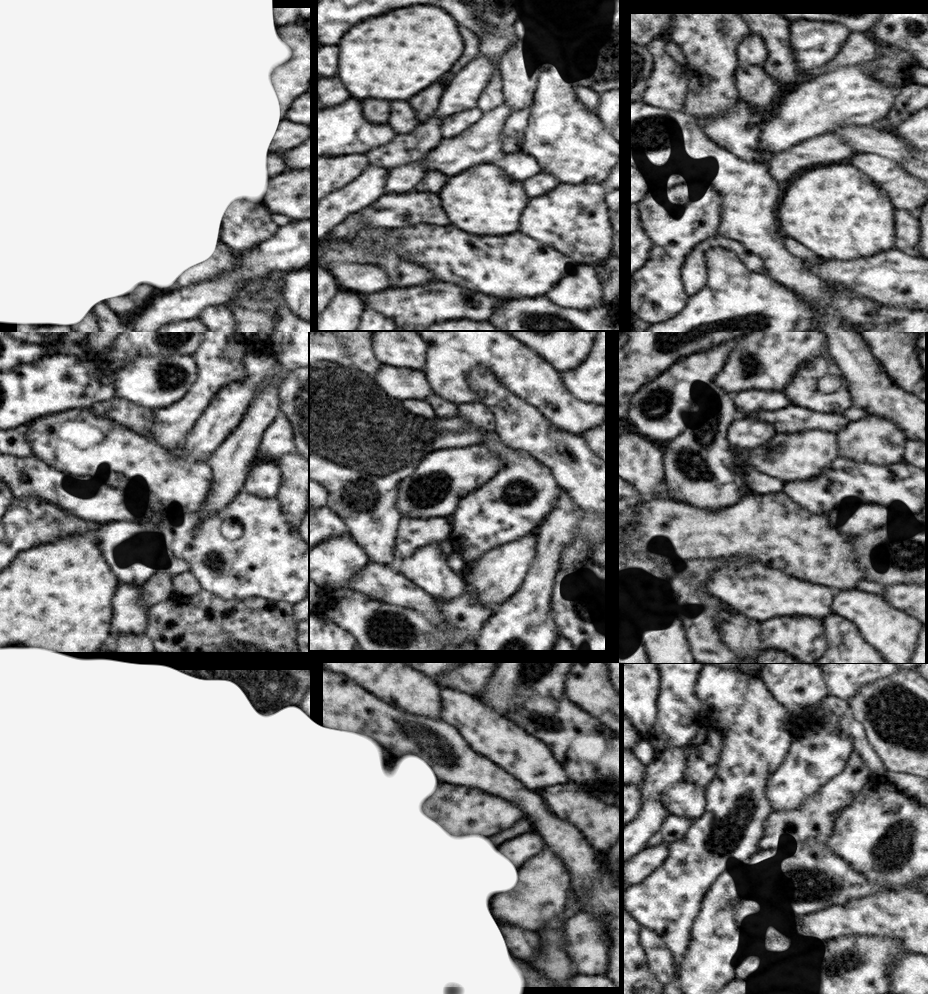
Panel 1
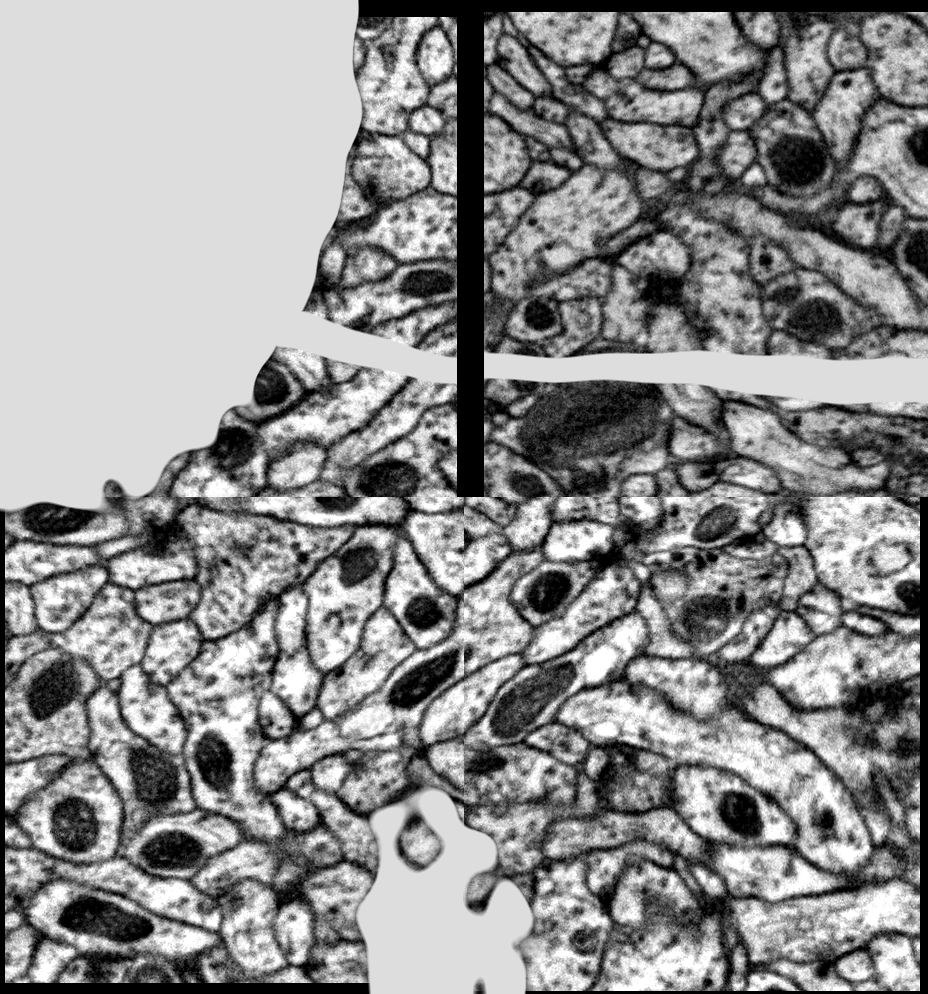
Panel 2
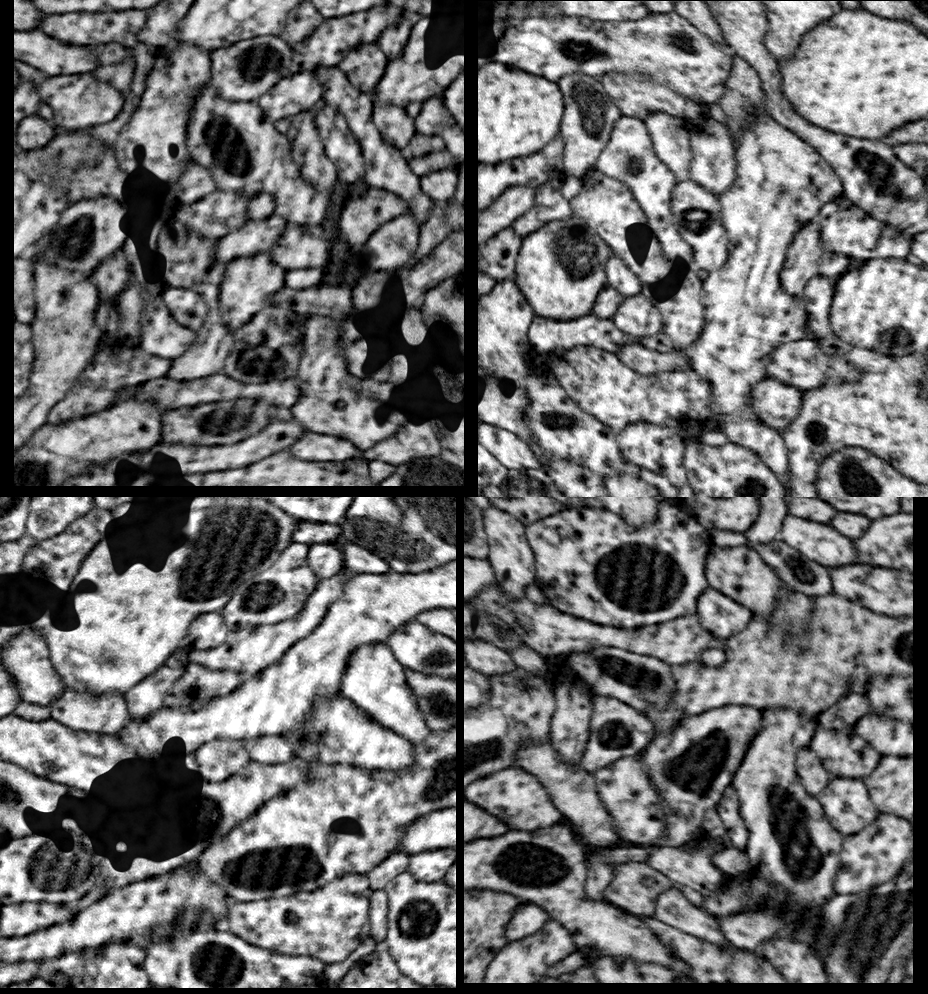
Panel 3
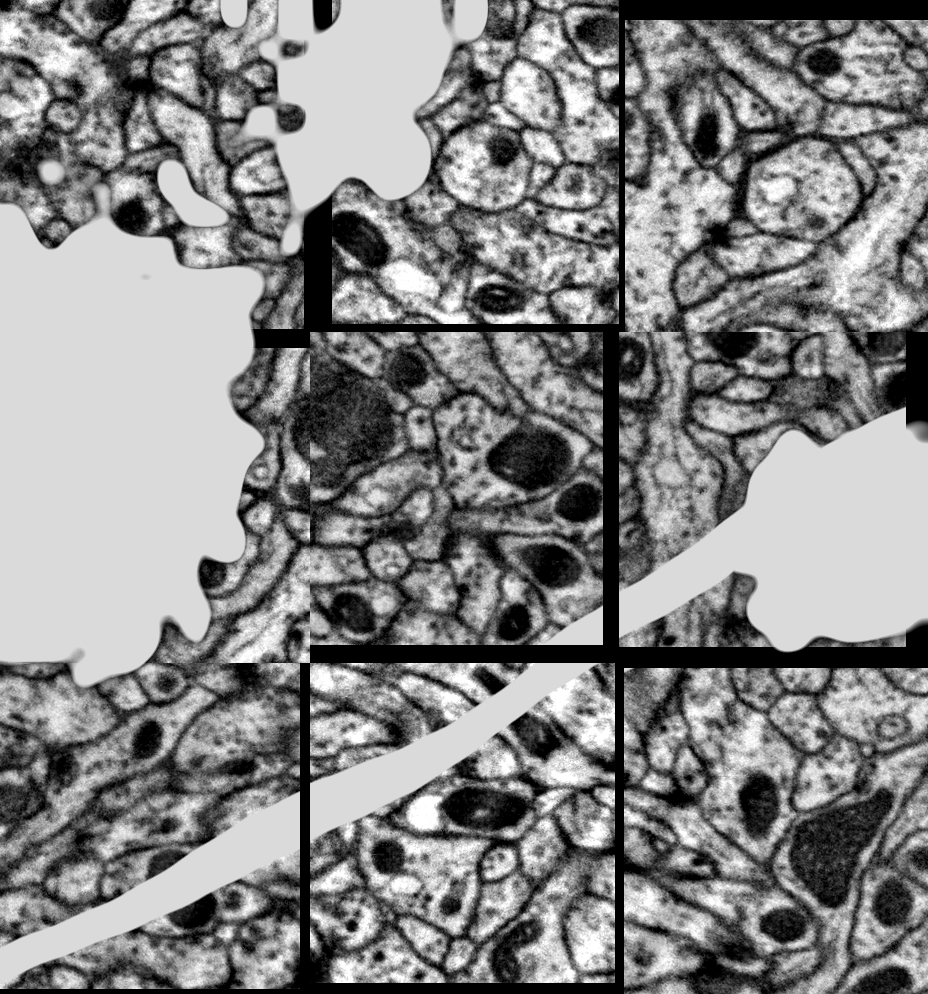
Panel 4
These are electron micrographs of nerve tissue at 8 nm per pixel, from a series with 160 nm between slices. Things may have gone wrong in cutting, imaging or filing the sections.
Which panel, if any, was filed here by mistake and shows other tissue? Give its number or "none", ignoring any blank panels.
none

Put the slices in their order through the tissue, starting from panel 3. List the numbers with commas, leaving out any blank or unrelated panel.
3, 4, 2, 1

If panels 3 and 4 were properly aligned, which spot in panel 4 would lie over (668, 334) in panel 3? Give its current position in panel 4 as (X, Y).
(601, 208)

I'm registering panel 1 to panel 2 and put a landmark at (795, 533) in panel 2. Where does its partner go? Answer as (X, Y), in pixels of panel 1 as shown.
(135, 577)

